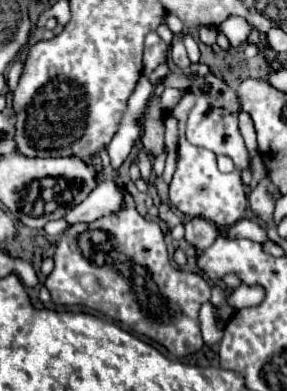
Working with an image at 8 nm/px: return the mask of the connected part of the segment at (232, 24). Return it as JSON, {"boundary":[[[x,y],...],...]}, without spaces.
{"boundary":[[[241,16],[227,18],[223,24],[219,24],[219,30],[231,40],[231,50],[237,50],[253,32],[251,24],[247,24],[247,20],[243,20]]]}

